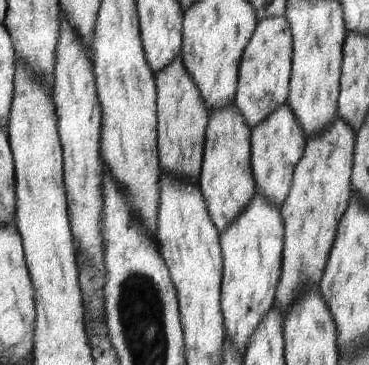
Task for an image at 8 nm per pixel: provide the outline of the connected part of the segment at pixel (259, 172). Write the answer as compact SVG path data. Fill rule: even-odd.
M286 103L260 123L251 136L252 170L255 174L257 190L272 204L282 207L291 193L296 167L307 148L307 138L299 119L291 106Z

